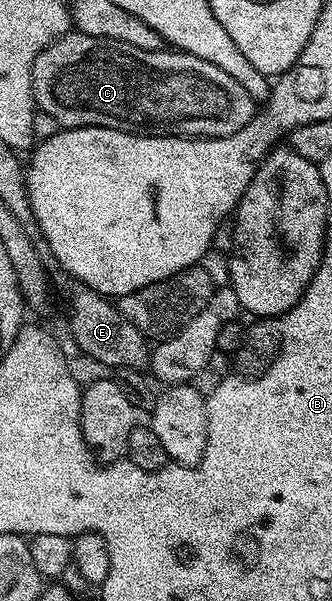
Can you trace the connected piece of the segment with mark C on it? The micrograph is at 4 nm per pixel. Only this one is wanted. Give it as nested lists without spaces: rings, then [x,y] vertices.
[[[75,30],[68,31],[64,36],[60,36],[52,44],[47,44],[34,58],[32,67],[32,96],[36,100],[36,107],[41,113],[49,115],[60,124],[61,129],[65,128],[113,128],[123,132],[135,132],[146,136],[201,136],[209,140],[210,138],[226,138],[242,126],[246,126],[258,111],[257,101],[250,98],[250,94],[230,74],[218,70],[210,62],[206,62],[197,56],[191,56],[188,52],[179,50],[165,50],[163,47],[158,50],[138,50],[138,46],[130,46],[126,42],[114,42],[106,38],[94,38],[90,34],[82,34]]]

